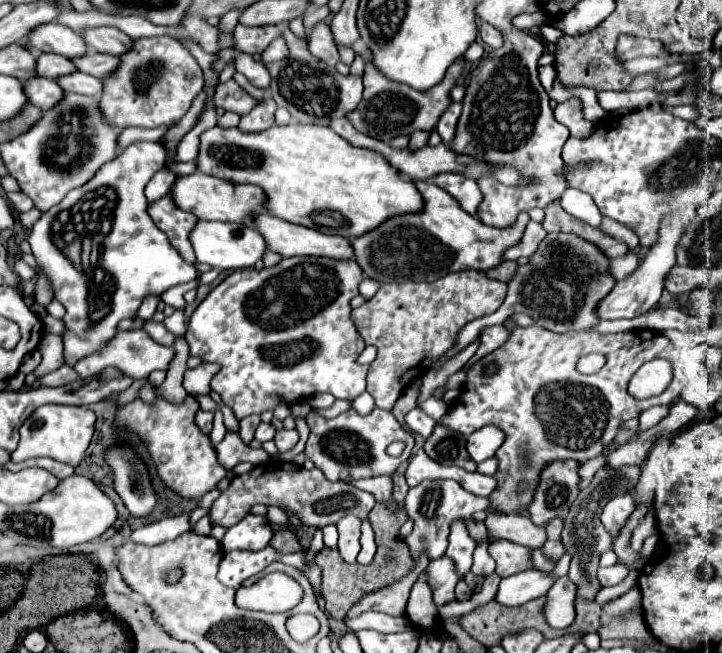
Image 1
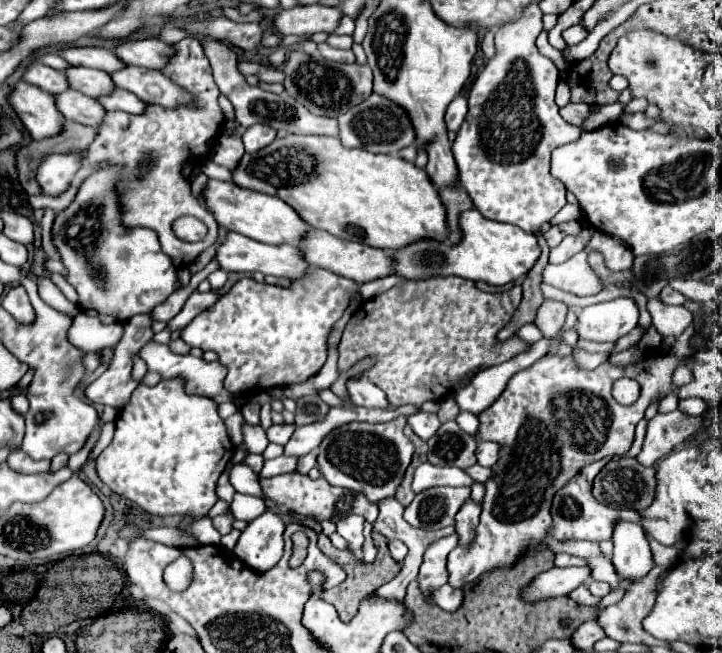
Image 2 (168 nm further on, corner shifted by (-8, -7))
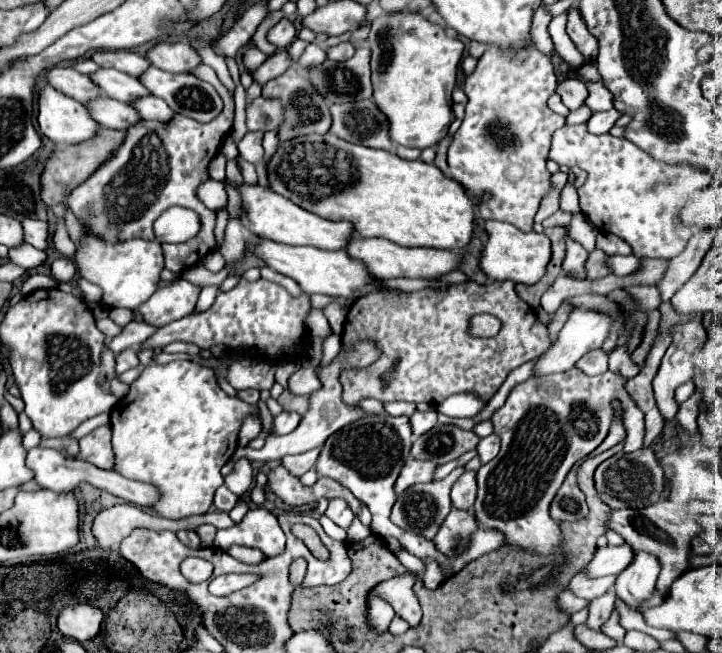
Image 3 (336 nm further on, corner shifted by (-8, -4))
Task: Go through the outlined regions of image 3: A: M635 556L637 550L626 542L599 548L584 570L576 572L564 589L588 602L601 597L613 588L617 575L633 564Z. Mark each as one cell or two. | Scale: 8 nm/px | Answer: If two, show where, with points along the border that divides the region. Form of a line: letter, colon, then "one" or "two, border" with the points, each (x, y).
A: two, border (583, 571), (590, 577), (600, 577), (602, 575), (616, 576)

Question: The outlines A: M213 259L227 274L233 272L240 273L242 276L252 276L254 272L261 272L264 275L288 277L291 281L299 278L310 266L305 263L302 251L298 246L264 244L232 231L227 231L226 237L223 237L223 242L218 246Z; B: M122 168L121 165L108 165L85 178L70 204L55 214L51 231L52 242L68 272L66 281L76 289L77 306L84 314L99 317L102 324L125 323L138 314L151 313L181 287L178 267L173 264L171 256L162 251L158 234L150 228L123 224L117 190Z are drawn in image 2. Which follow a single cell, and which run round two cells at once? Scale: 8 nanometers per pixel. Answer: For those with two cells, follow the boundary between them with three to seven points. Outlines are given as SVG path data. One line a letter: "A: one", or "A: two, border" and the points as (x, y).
A: one
B: one

